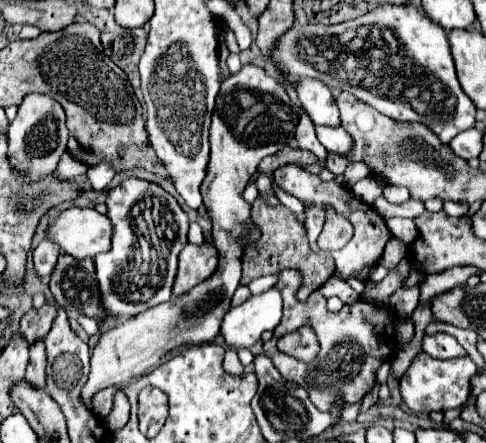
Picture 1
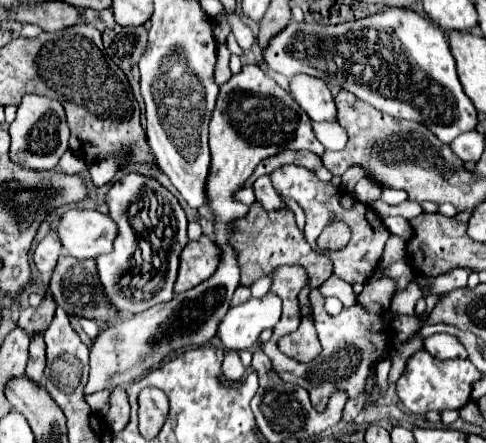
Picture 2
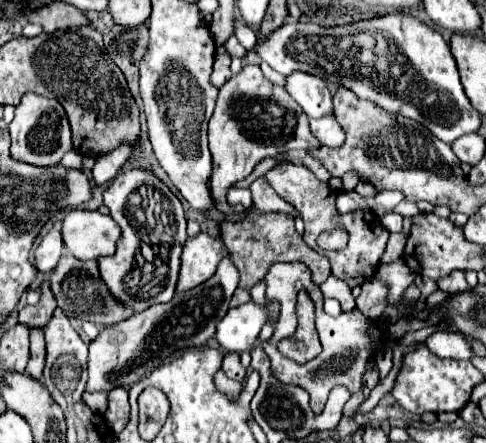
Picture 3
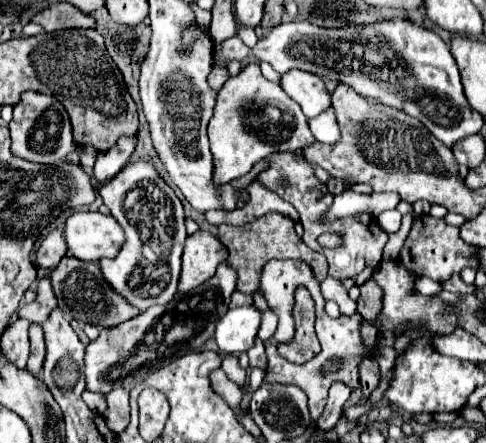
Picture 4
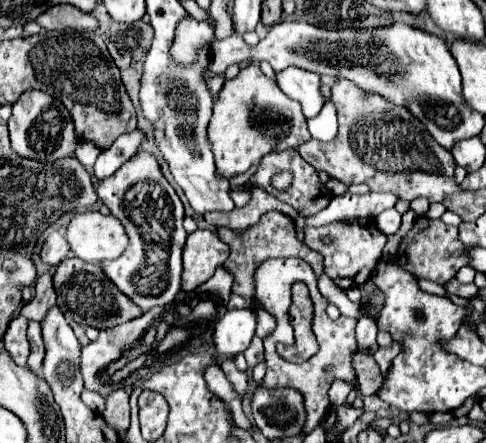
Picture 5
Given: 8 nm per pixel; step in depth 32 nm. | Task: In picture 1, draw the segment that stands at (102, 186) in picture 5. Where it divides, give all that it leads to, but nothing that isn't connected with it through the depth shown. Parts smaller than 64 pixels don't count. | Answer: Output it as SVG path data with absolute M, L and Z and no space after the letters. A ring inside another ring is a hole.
M126 178L106 198L106 216L112 222L112 248L94 258L100 302L108 316L132 318L172 298L178 254L188 244L188 216L174 196L156 184Z

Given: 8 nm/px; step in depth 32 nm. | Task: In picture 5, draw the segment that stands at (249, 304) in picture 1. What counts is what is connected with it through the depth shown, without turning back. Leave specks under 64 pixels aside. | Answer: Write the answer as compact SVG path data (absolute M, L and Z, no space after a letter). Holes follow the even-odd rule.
M252 308L228 310L218 320L214 330L214 344L220 356L236 356L248 348L254 338L258 316Z

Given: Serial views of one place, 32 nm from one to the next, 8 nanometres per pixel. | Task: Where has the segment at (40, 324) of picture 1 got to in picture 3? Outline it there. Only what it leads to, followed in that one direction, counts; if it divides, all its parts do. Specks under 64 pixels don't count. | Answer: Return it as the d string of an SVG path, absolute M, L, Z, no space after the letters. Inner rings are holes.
M44 282L40 290L40 302L36 306L26 306L20 310L20 324L26 324L30 330L44 328L52 318L54 310L56 310L54 294L50 292L50 284Z

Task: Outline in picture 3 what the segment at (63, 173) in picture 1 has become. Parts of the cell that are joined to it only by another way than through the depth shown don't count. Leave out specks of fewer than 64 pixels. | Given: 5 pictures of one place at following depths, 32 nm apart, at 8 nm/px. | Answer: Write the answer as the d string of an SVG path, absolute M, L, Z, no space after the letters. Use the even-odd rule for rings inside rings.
M74 150L66 152L64 158L60 160L60 164L66 166L66 168L72 168L72 170L84 170L84 166L82 166L82 156L80 156L78 152L74 152Z

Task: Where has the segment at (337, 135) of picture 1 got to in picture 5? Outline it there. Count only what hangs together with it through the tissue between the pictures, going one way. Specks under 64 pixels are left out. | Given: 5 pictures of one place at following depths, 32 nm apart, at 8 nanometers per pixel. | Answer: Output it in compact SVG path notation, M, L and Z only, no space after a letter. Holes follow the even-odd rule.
M322 86L322 92L324 92L324 96L328 96L328 104L324 106L324 110L314 120L308 120L308 128L310 128L312 138L316 138L320 142L332 142L336 138L336 132L338 132L336 108L330 100L330 88Z

